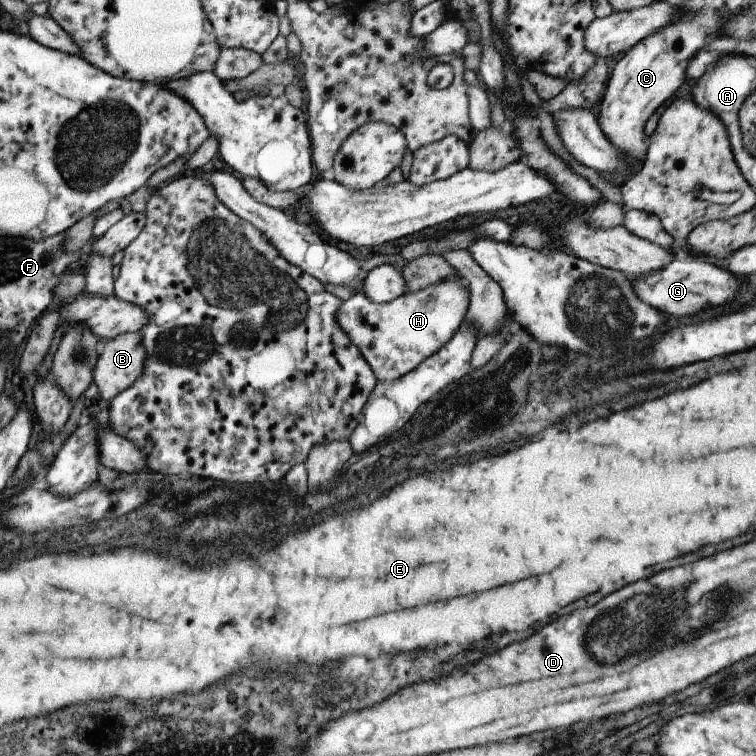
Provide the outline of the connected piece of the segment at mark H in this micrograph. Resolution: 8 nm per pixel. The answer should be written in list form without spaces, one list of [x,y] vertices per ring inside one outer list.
[[[457,274],[387,303],[372,302],[358,292],[342,303],[337,312],[337,321],[369,362],[377,380],[392,382],[413,371],[452,340],[463,324],[470,297],[468,284]]]

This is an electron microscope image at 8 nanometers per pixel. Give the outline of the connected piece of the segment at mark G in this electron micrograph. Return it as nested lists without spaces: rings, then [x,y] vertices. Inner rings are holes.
[[[696,257],[685,261],[675,258],[662,270],[631,279],[641,301],[670,314],[670,316],[678,316],[678,318],[692,316],[692,314],[700,312],[702,308],[706,310],[706,308],[716,308],[718,304],[722,306],[726,302],[732,302],[740,290],[738,276],[735,276],[724,266]]]

